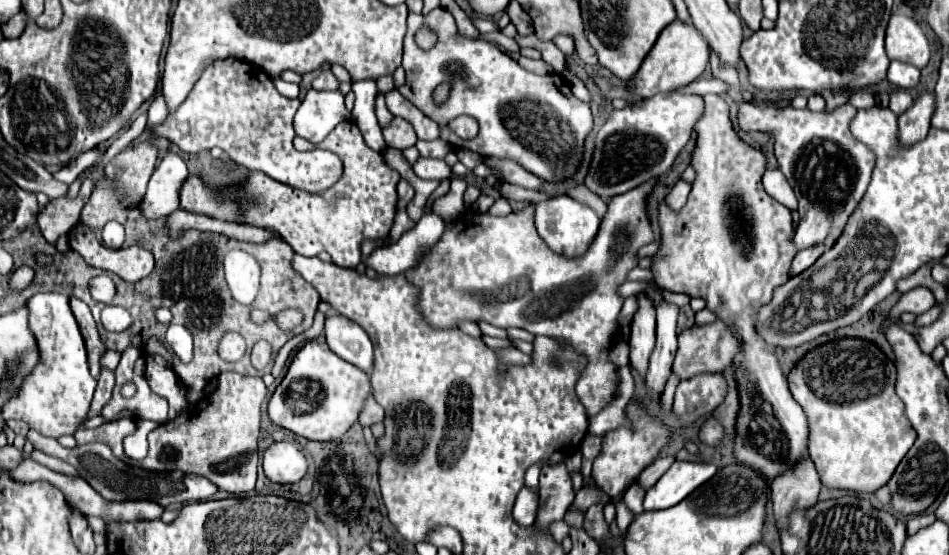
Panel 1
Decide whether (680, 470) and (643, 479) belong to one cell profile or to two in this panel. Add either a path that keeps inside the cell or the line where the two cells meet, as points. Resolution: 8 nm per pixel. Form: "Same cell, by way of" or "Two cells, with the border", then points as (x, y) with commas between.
Two cells, with the border (647, 489), (652, 488), (656, 484), (675, 460)

